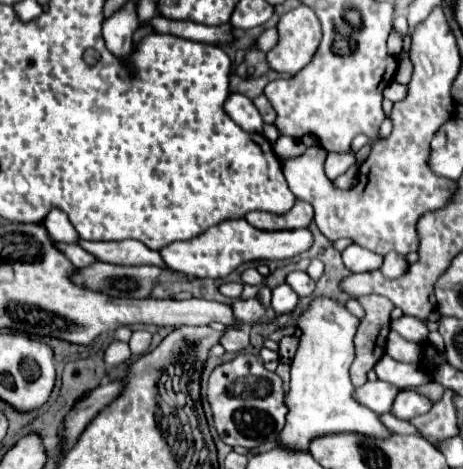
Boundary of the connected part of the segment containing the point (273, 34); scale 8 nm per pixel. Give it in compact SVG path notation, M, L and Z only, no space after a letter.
M276 27L266 29L266 31L258 37L258 47L260 47L262 51L268 53L268 51L276 45L276 39L278 39L278 31L276 31Z

